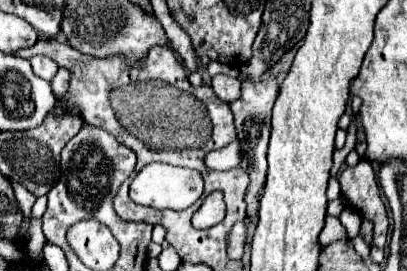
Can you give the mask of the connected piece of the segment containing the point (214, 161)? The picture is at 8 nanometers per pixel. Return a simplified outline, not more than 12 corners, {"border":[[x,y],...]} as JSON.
{"border":[[232,142],[209,152],[210,170],[232,170],[238,166],[240,146]]}

